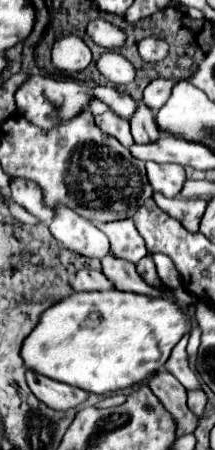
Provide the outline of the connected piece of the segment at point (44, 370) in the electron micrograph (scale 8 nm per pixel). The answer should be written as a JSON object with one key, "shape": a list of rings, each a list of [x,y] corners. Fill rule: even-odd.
{"shape":[[[120,290],[72,292],[40,314],[36,328],[20,346],[20,358],[32,372],[90,394],[108,394],[142,382],[164,368],[170,350],[184,332],[190,332],[190,318],[168,298]]]}

